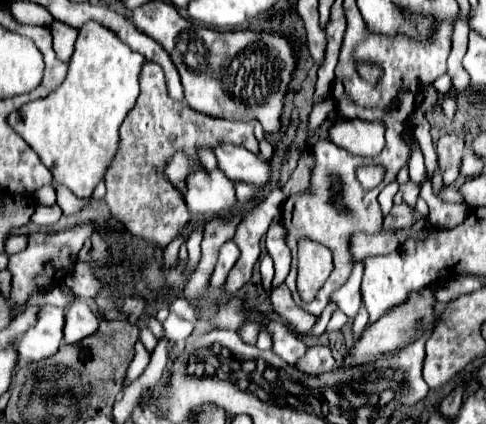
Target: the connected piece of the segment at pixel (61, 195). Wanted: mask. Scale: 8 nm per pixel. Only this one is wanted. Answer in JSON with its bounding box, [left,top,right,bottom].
[52,182,88,216]

